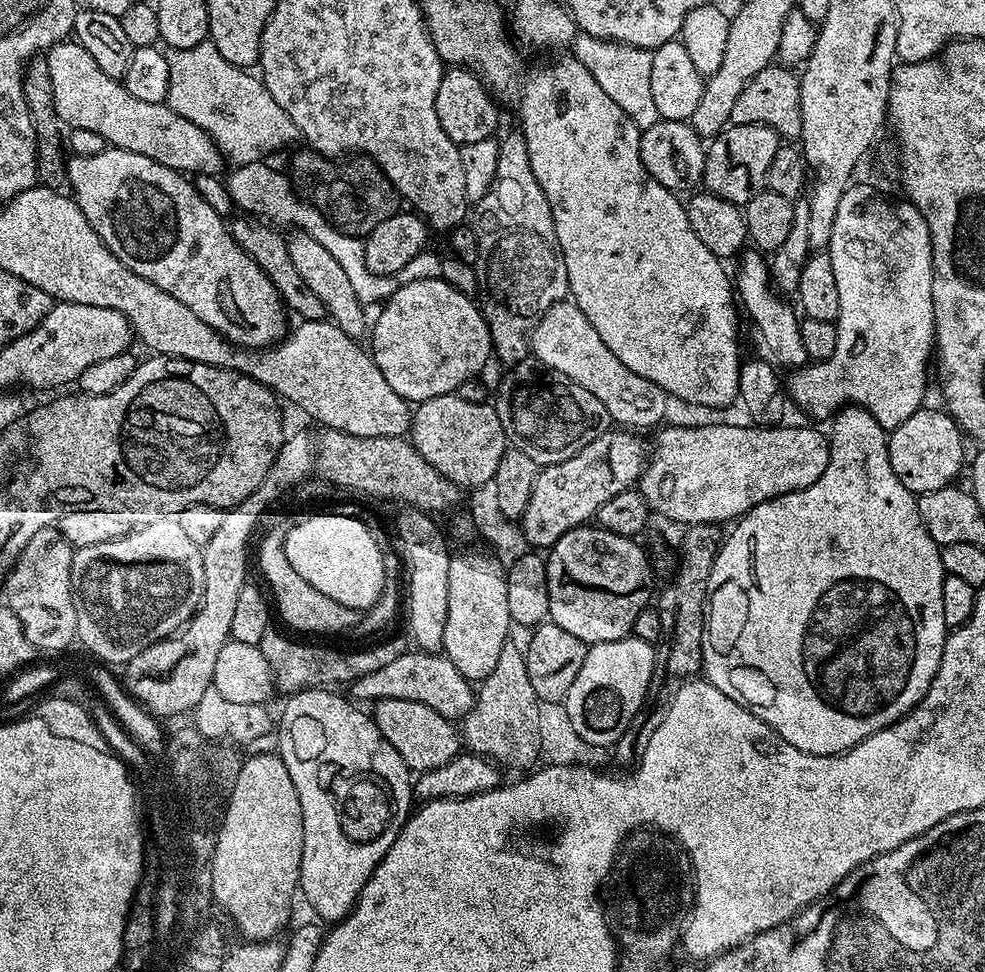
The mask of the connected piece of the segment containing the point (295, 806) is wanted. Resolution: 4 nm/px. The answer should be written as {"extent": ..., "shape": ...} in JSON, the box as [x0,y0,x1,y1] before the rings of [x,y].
{"extent":[210,752,304,941],"shape":[[[260,752],[239,765],[243,771],[232,807],[220,836],[219,852],[210,852],[213,870],[212,899],[230,914],[235,931],[244,935],[245,941],[263,941],[279,937],[288,924],[292,912],[292,895],[297,895],[300,882],[300,863],[304,845],[302,826],[302,802],[298,802],[298,790],[290,782],[290,772],[275,752]]]}

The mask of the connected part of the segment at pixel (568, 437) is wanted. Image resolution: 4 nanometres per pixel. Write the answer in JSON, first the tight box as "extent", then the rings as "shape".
{"extent":[494,362,610,466],"shape":[[[539,362],[528,363],[511,365],[500,384],[500,401],[495,401],[494,407],[500,413],[504,439],[511,447],[522,450],[522,454],[534,458],[537,466],[561,464],[605,435],[610,417],[606,406],[590,390],[578,386],[566,374],[558,374],[558,370]]]}

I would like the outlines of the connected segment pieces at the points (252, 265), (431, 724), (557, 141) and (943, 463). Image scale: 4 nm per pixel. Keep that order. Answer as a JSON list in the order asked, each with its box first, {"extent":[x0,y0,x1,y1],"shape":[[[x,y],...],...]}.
[{"extent":[66,146,286,349],"shape":[[[108,146],[103,152],[93,156],[72,156],[66,164],[66,180],[67,183],[72,183],[70,192],[76,204],[81,208],[82,214],[86,216],[90,226],[97,231],[102,242],[106,242],[106,246],[114,254],[114,258],[118,258],[118,262],[130,266],[130,270],[134,270],[134,274],[146,278],[146,282],[154,282],[154,286],[158,286],[158,290],[166,290],[166,294],[178,298],[178,302],[182,302],[182,306],[190,306],[190,310],[194,310],[194,314],[198,314],[198,318],[202,318],[202,322],[206,322],[206,326],[210,326],[218,334],[225,336],[232,344],[239,344],[245,348],[267,349],[285,335],[286,305],[281,300],[274,282],[270,282],[270,278],[260,269],[258,262],[254,262],[254,258],[250,258],[250,254],[246,250],[242,250],[242,246],[238,246],[225,217],[216,213],[214,206],[202,202],[202,194],[198,194],[195,183],[185,173],[170,170],[170,166],[162,166],[162,162],[154,162],[154,158],[146,158],[146,154],[134,154],[134,150],[122,150]]]},{"extent":[370,698,462,774],"shape":[[[386,698],[385,700],[375,701],[374,707],[371,709],[370,715],[375,720],[378,730],[382,730],[382,738],[386,738],[390,742],[390,746],[394,746],[394,750],[398,750],[398,754],[402,754],[402,758],[406,762],[406,766],[413,773],[419,774],[422,772],[429,772],[438,766],[446,766],[446,762],[455,760],[462,752],[462,736],[458,731],[457,725],[453,721],[447,720],[442,714],[438,714],[438,710],[430,710],[430,706],[422,706],[422,702],[406,702],[406,698]]]},{"extent":[519,54,742,408],"shape":[[[565,54],[557,64],[548,64],[545,68],[536,68],[533,72],[525,74],[524,81],[520,84],[520,128],[519,131],[524,137],[528,153],[530,154],[531,169],[534,170],[534,176],[538,178],[538,184],[542,186],[542,190],[550,202],[550,210],[554,214],[554,230],[558,230],[558,246],[562,246],[562,254],[566,258],[566,274],[568,275],[568,290],[571,299],[580,307],[582,314],[586,314],[586,318],[590,318],[594,330],[598,330],[598,338],[602,338],[602,342],[606,342],[606,346],[610,346],[610,350],[620,359],[622,366],[628,367],[629,370],[634,370],[634,374],[642,374],[642,378],[646,378],[650,382],[662,386],[662,390],[667,392],[673,401],[685,400],[688,404],[701,404],[704,408],[724,408],[732,399],[735,401],[740,395],[739,372],[742,355],[740,356],[740,348],[736,345],[740,340],[740,328],[736,325],[736,308],[738,312],[738,304],[734,299],[734,284],[730,279],[730,272],[724,269],[725,261],[719,256],[710,254],[710,250],[706,250],[706,246],[702,246],[702,242],[698,239],[698,234],[694,234],[694,226],[690,226],[690,218],[688,217],[685,201],[683,199],[679,200],[676,197],[679,195],[673,189],[662,186],[662,182],[658,182],[649,174],[646,166],[642,166],[642,158],[640,157],[641,128],[606,95],[606,90],[602,90],[602,86],[598,86],[598,82],[594,82],[594,74],[590,74],[590,70],[586,70],[586,66],[582,66],[582,62],[578,62],[575,56],[571,54]]]},{"extent":[888,406,965,494],"shape":[[[931,406],[918,409],[906,422],[902,422],[897,428],[891,429],[888,438],[888,453],[890,454],[890,466],[894,466],[894,474],[898,474],[898,482],[906,486],[913,494],[923,494],[942,490],[949,487],[955,481],[965,467],[963,460],[964,436],[959,424],[947,411]]]}]

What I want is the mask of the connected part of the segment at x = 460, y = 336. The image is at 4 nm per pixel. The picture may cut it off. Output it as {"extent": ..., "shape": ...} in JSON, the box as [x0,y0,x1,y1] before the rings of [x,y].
{"extent":[370,278,494,402],"shape":[[[443,278],[412,280],[392,297],[383,301],[380,317],[370,328],[372,361],[382,370],[382,378],[390,382],[394,394],[409,402],[423,402],[439,396],[451,396],[472,377],[479,377],[493,355],[494,345],[485,313],[476,309],[473,297],[450,286]]]}

